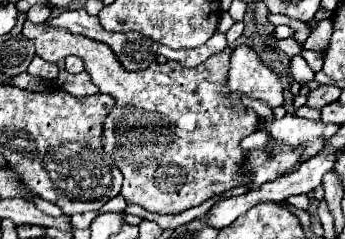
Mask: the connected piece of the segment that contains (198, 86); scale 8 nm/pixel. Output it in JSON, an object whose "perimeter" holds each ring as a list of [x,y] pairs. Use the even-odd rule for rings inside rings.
{"perimeter":[[[26,21],[22,35],[32,39],[36,45],[36,55],[48,63],[56,63],[68,55],[76,55],[84,61],[86,73],[92,77],[92,83],[102,91],[116,99],[116,107],[104,121],[104,135],[102,141],[106,143],[104,149],[120,167],[124,175],[122,195],[128,205],[140,205],[150,213],[160,215],[178,215],[190,207],[196,207],[208,201],[216,193],[224,193],[238,185],[248,185],[252,181],[250,173],[242,173],[242,165],[246,161],[246,151],[240,147],[240,141],[254,133],[260,127],[260,117],[246,107],[236,111],[228,107],[228,91],[224,91],[224,79],[228,79],[230,67],[230,53],[232,49],[226,47],[220,53],[208,57],[198,67],[182,67],[176,61],[168,61],[166,65],[152,63],[146,71],[126,71],[112,49],[100,41],[88,39],[84,35],[72,35],[64,29],[50,27],[48,23],[32,23]]]}

